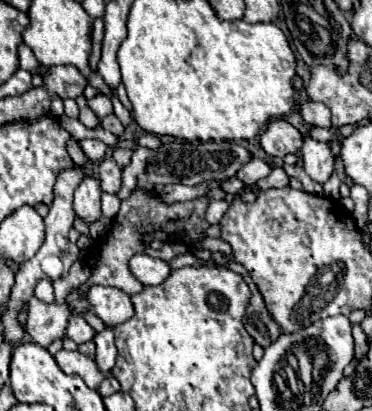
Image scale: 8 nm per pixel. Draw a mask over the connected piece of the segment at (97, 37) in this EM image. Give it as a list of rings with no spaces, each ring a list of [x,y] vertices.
[[[94,18],[94,30],[92,30],[92,56],[90,56],[90,68],[96,70],[96,64],[100,60],[100,48],[104,38],[104,20]]]

